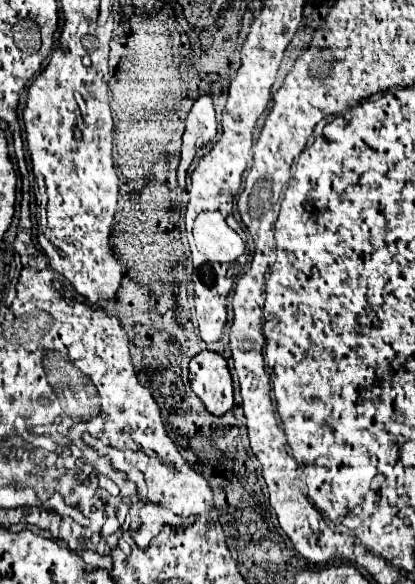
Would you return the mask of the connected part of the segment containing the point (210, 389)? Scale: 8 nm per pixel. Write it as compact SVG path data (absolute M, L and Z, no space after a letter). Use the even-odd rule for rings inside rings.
M202 350L190 360L190 386L214 416L224 416L234 406L234 388L226 360L210 350Z

